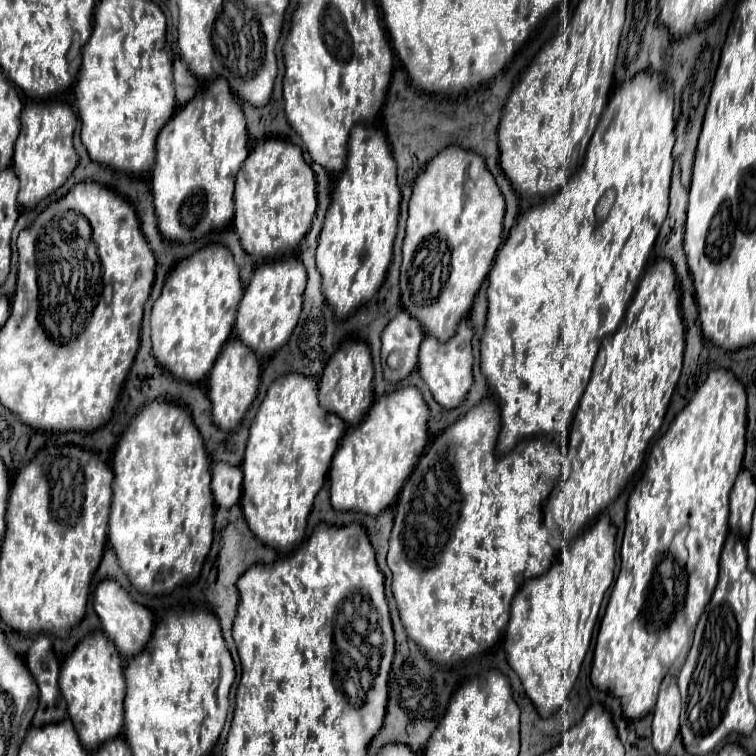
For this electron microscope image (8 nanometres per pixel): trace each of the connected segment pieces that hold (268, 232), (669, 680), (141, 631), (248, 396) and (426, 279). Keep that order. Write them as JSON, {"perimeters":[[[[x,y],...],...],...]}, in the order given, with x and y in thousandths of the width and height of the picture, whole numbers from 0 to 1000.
{"perimeters":[[[[353,183],[340,188],[335,201],[327,206],[324,217],[313,230],[311,243],[311,286],[308,299],[311,307],[319,312],[319,325],[324,333],[343,339],[343,341],[364,341],[372,333],[382,333],[396,325],[396,320],[409,307],[411,291],[419,275],[419,251],[417,251],[417,230],[409,217],[401,212],[398,196],[382,190],[372,183]]],[[[880,894],[872,910],[869,931],[864,939],[864,989],[869,997],[880,997],[898,971],[898,944],[901,944],[901,923],[896,913],[893,894]]],[[[136,765],[126,783],[123,783],[123,804],[134,820],[134,831],[139,833],[142,844],[155,854],[155,860],[165,868],[173,870],[181,862],[187,862],[187,857],[194,852],[194,847],[200,844],[200,833],[202,833],[202,812],[189,802],[181,799],[157,772],[155,767],[147,765]]],[[[306,450],[298,455],[298,460],[292,463],[292,471],[287,471],[279,495],[274,500],[274,516],[276,516],[276,526],[282,534],[282,558],[295,566],[295,569],[311,569],[311,563],[316,561],[316,556],[324,550],[327,540],[332,537],[337,521],[340,521],[340,511],[343,511],[343,474],[337,466],[329,466],[329,460],[324,460],[324,455],[319,455],[319,450]]],[[[591,193],[554,228],[546,241],[546,257],[541,265],[538,307],[533,317],[533,344],[530,344],[530,399],[536,410],[557,426],[575,447],[591,450],[604,426],[623,410],[626,394],[649,357],[655,333],[665,312],[665,280],[668,267],[663,251],[644,225],[642,212],[607,193]]]]}

